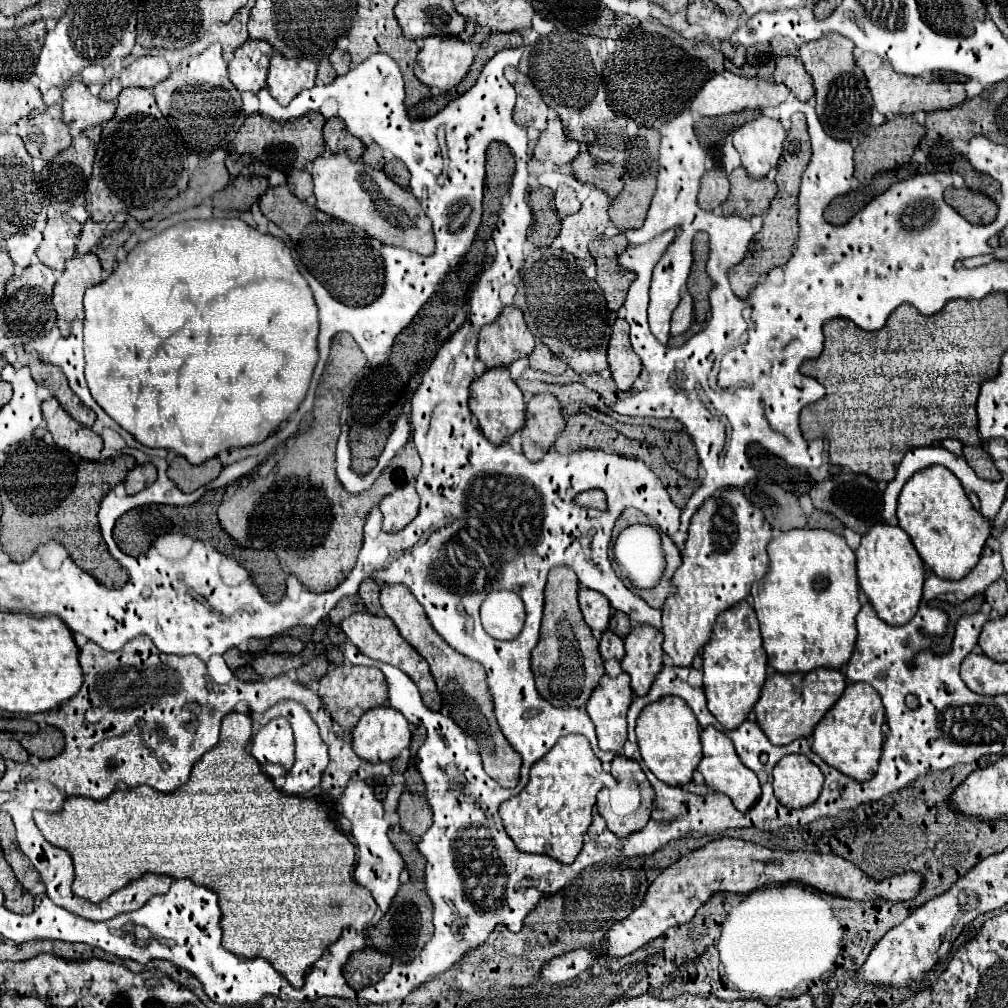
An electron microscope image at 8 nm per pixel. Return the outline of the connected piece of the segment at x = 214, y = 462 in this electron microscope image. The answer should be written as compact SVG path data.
M176 456L170 462L168 468L168 476L170 480L182 490L182 492L192 492L204 484L208 484L210 480L214 480L218 474L222 472L222 464L218 458L210 458L208 462L194 466L188 464L188 460L184 456Z

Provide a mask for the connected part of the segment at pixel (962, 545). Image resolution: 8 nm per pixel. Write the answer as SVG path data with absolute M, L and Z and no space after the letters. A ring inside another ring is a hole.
M928 466L916 472L898 498L898 526L912 538L920 558L944 580L964 578L980 560L990 522L972 508L960 480L944 466Z

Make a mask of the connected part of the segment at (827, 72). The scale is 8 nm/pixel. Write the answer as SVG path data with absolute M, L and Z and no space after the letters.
M828 34L816 42L800 46L800 58L806 72L814 78L816 88L816 112L824 130L838 140L860 140L868 132L872 98L866 86L863 72L854 66L854 43L840 34Z

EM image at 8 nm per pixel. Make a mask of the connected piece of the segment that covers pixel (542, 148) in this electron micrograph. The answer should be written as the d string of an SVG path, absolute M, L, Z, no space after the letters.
M552 116L548 120L548 128L540 134L538 144L534 146L534 156L538 160L550 160L558 166L572 162L578 156L580 144L576 140L570 140L560 124L558 116Z

